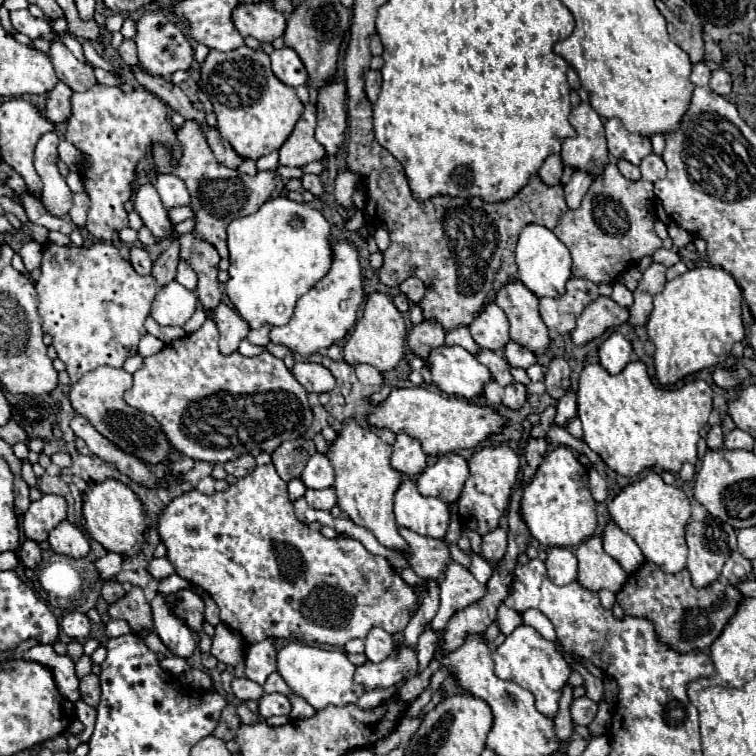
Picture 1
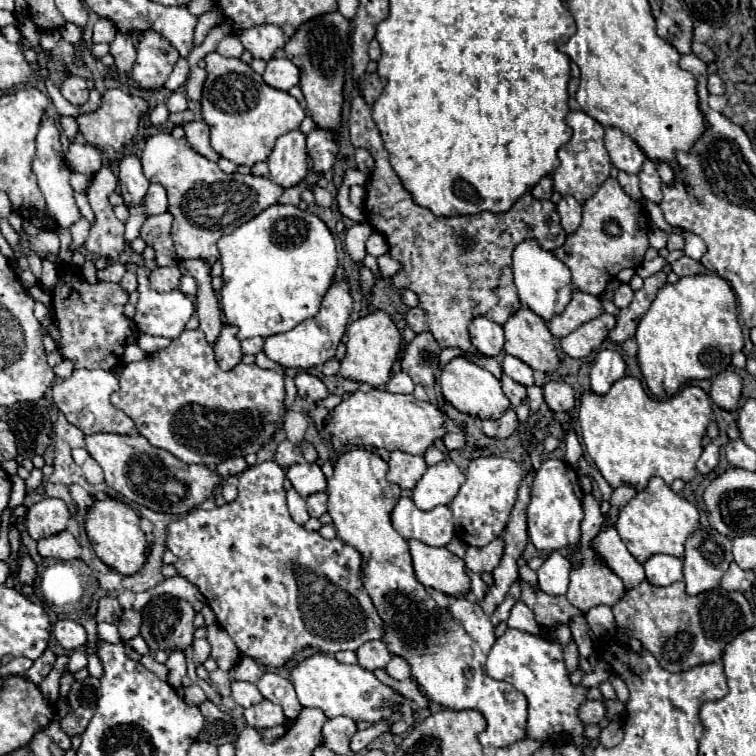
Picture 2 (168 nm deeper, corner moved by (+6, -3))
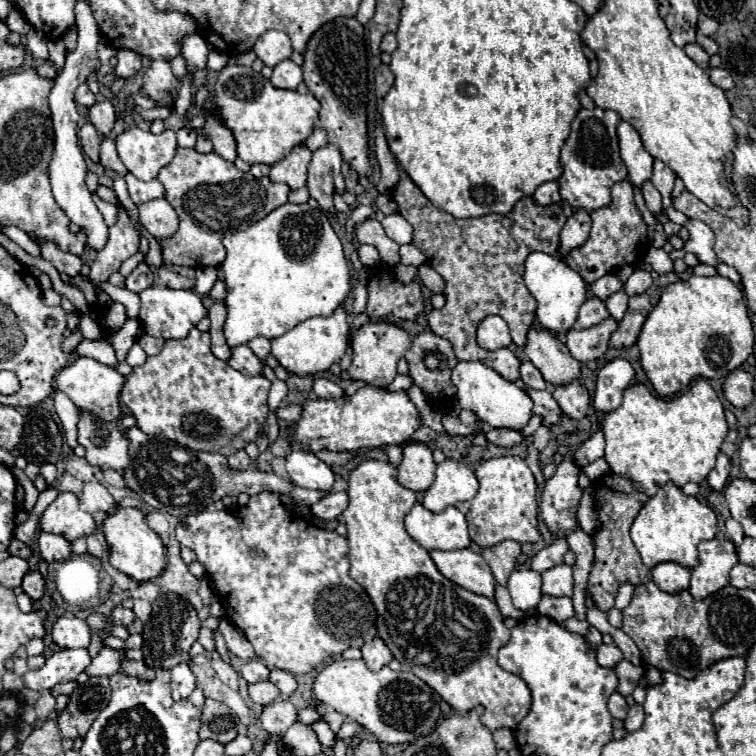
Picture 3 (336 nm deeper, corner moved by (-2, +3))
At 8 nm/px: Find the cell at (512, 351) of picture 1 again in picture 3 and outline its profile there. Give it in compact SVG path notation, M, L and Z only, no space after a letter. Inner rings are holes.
M522 362L520 376L522 376L522 380L528 388L534 388L534 390L544 390L546 388L546 382L544 382L542 374L538 372L538 368L532 362Z

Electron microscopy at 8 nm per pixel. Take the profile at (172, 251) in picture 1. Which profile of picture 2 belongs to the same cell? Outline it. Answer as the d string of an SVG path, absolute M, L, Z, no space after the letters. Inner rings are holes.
M168 266L168 268L154 268L148 276L148 282L150 286L156 290L156 292L170 292L174 288L178 288L180 284L180 270L176 266Z

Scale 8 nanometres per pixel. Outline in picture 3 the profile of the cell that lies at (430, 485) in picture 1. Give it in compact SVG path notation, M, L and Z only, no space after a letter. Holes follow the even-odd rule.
M444 460L436 468L436 480L424 494L424 508L430 512L442 512L448 506L456 506L458 502L474 498L478 492L478 480L474 472L456 462Z

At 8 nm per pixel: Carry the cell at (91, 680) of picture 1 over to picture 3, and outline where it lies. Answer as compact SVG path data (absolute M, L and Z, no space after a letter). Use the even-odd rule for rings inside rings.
M92 676L86 684L78 686L68 700L68 706L58 714L62 738L84 738L92 720L108 706L110 684L108 678Z

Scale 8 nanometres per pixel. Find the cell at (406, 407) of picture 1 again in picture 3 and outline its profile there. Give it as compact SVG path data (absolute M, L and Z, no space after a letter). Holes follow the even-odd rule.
M364 386L354 396L340 400L304 400L302 416L286 430L292 444L298 444L304 452L316 454L318 450L362 450L382 448L390 444L404 444L414 430L420 428L420 416L406 392L388 392L376 386Z

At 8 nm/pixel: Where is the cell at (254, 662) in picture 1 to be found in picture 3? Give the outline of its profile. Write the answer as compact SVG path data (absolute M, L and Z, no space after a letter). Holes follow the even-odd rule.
M248 660L248 662L242 666L240 674L242 674L242 678L244 678L248 684L256 684L256 682L268 680L270 670L268 670L268 666L266 666L264 662L260 662L260 660Z

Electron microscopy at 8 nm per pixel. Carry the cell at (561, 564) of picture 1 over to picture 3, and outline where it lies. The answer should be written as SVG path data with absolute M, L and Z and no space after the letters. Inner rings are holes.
M560 564L542 572L542 594L572 596L572 584L572 568L568 564Z

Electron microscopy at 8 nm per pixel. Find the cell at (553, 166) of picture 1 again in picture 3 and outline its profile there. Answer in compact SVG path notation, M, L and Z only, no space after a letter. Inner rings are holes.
M546 182L542 186L536 188L534 196L536 204L540 206L550 206L550 204L558 204L562 198L560 198L560 192L558 192L558 182Z

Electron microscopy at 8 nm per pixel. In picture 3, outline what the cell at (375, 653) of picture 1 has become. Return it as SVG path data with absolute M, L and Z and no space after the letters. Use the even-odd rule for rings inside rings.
M378 636L370 642L366 642L360 650L362 650L362 658L364 658L366 666L372 672L378 672L382 666L386 666L392 660L392 652L388 650L388 646Z

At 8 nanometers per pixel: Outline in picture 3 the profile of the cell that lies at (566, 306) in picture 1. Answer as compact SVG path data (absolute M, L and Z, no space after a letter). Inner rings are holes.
M588 298L578 314L578 320L574 324L576 330L584 330L584 328L592 328L596 324L600 324L602 320L606 320L610 314L604 306L604 302L600 298Z

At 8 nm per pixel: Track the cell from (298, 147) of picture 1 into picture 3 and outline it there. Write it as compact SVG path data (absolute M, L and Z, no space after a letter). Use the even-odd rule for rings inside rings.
M294 146L292 152L270 168L270 180L282 182L290 186L290 190L298 190L306 186L306 168L310 164L312 152L306 146Z

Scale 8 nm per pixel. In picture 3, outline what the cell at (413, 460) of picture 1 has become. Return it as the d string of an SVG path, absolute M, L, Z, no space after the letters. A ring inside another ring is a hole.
M422 442L404 444L404 460L398 466L398 482L404 488L410 488L414 492L426 492L434 480L434 470L436 470L436 462L432 460L432 450L426 444Z

